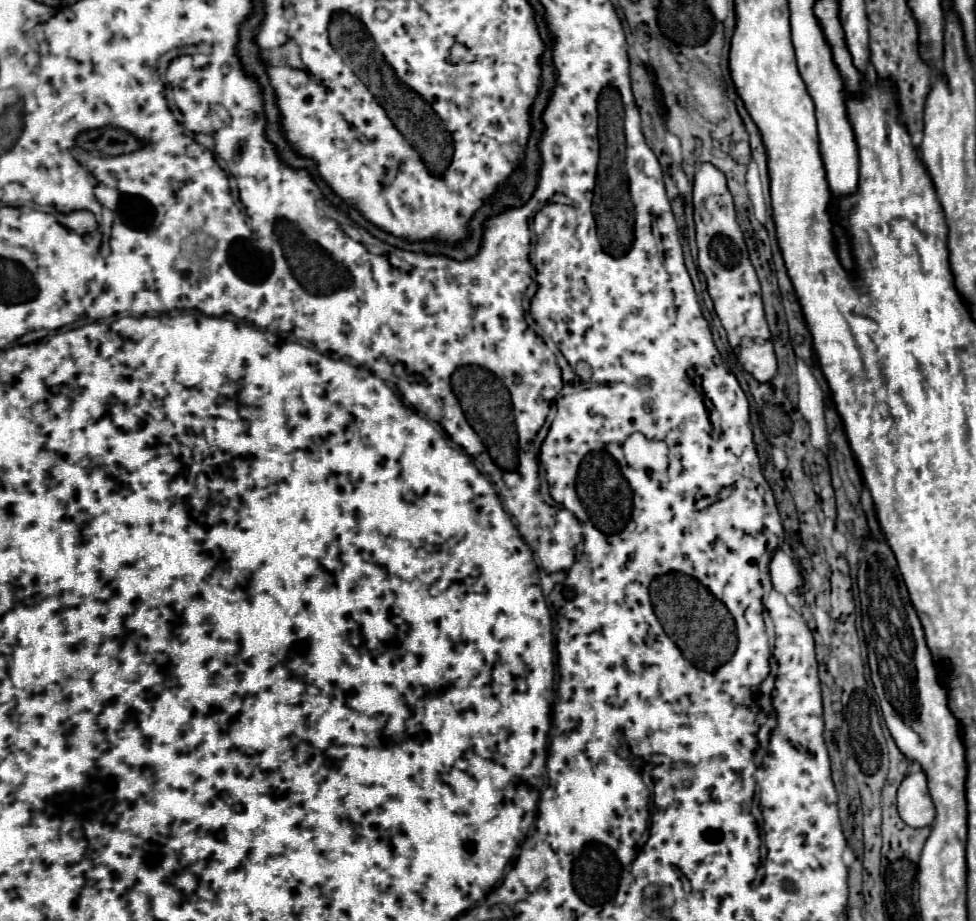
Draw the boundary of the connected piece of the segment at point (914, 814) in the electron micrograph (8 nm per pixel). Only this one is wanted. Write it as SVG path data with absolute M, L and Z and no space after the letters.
M920 770L908 774L898 788L900 818L912 828L924 828L934 822L934 804L926 786L926 774Z

